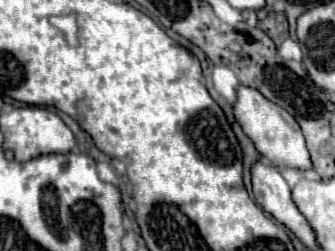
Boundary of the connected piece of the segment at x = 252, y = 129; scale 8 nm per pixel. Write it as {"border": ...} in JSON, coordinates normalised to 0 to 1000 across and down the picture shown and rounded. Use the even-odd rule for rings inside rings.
{"border":[[[722,343],[710,359],[710,414],[699,422],[699,462],[722,502],[728,534],[758,566],[764,598],[812,653],[824,653],[836,677],[854,677],[854,669],[878,669],[901,685],[931,677],[931,637],[907,566],[901,518],[890,486],[848,430],[830,430],[830,414],[794,398],[776,367],[758,367],[758,351]]]}

